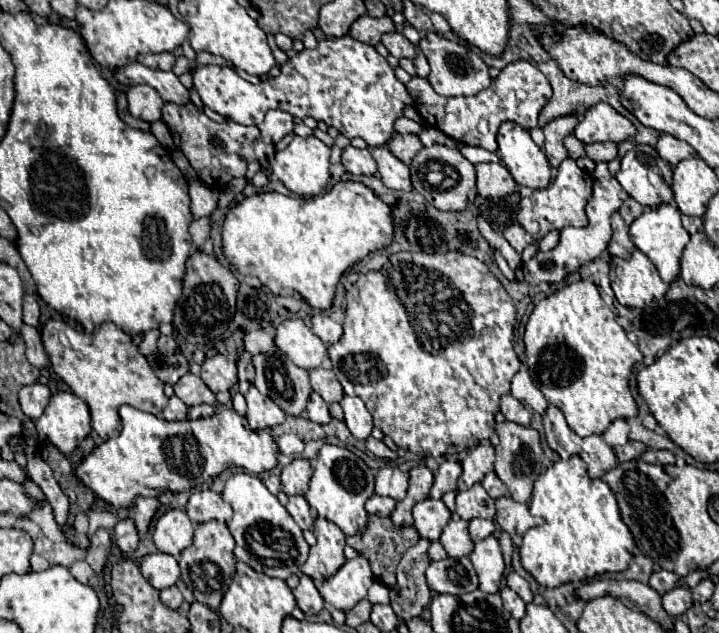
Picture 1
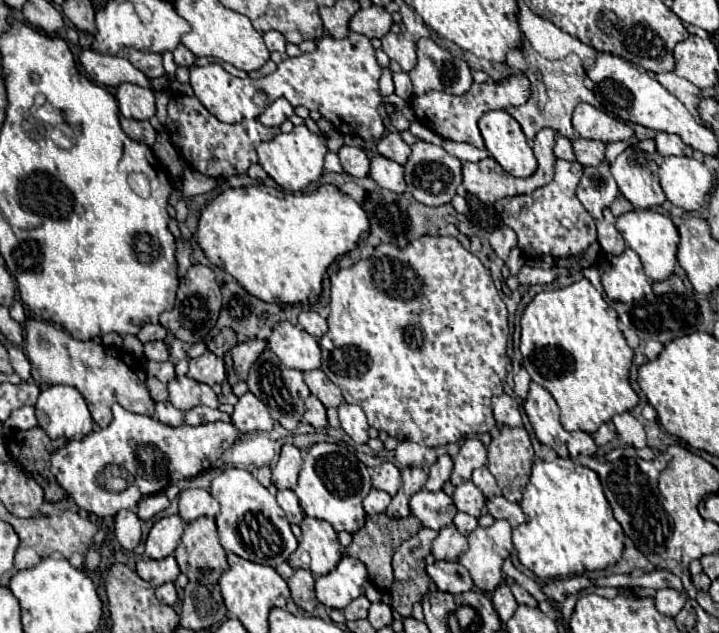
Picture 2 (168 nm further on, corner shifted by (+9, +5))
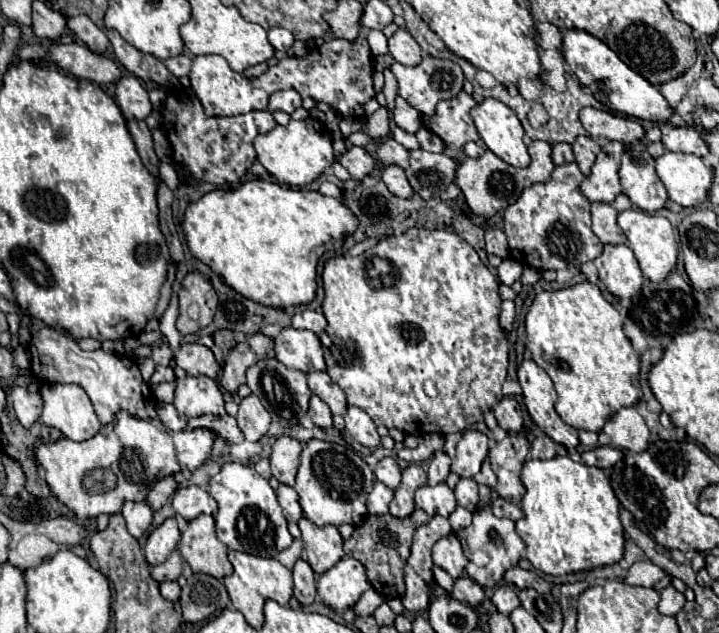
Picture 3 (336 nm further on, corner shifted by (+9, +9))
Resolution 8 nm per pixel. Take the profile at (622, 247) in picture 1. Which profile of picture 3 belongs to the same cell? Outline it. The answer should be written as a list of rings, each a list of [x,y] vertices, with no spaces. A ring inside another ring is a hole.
[[[594,203],[592,205],[592,231],[602,243],[622,245],[626,243],[626,235],[616,223],[618,211],[608,203]]]

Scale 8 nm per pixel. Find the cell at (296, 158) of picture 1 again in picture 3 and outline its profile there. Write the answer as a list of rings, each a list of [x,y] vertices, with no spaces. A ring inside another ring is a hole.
[[[308,117],[302,121],[290,119],[286,127],[276,125],[270,133],[258,135],[254,141],[258,161],[264,165],[268,173],[272,173],[280,183],[290,187],[304,187],[310,185],[314,179],[318,179],[326,167],[334,163],[334,151],[332,151],[332,137],[324,123]]]

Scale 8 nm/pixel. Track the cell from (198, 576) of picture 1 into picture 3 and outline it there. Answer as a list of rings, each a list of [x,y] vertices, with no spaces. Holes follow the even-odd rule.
[[[198,515],[190,521],[178,549],[194,573],[206,573],[216,579],[224,579],[232,573],[228,547],[218,541],[212,515]]]

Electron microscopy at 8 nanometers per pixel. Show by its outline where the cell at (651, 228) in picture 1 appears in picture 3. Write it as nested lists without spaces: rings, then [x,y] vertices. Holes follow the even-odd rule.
[[[622,211],[618,215],[618,225],[622,227],[626,239],[628,239],[628,247],[634,251],[640,269],[644,273],[646,279],[650,281],[662,281],[674,267],[676,267],[676,259],[678,259],[678,243],[676,243],[676,235],[674,235],[674,227],[672,223],[662,217],[662,215],[650,215],[646,211]]]

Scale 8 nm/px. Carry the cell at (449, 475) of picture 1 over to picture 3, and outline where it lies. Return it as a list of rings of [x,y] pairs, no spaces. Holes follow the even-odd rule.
[[[436,451],[428,463],[428,483],[438,485],[444,483],[450,473],[452,459],[446,455],[446,451]]]

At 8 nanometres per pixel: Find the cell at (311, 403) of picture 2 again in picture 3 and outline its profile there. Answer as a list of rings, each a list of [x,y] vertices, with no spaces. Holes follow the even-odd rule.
[[[316,395],[310,397],[310,409],[308,409],[308,415],[312,419],[314,425],[322,427],[322,429],[328,429],[332,427],[332,413],[330,413],[330,407]]]

